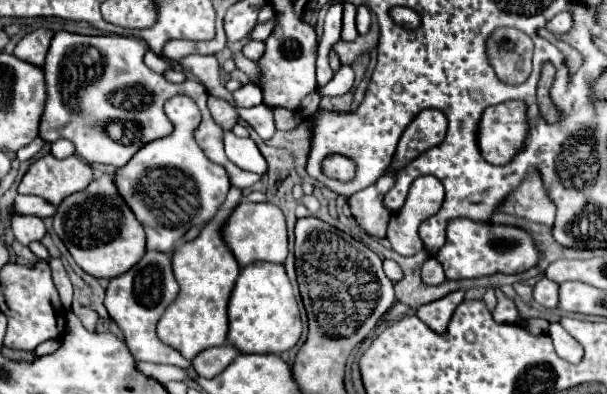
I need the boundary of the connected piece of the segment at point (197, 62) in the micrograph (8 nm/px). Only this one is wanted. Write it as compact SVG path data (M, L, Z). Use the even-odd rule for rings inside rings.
M198 54L186 56L186 58L180 60L180 66L186 72L194 74L194 78L200 80L210 94L222 96L222 98L226 98L228 102L234 104L232 94L222 84L222 70L220 70L220 62L216 60L216 56L198 56Z

